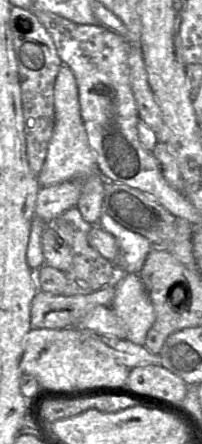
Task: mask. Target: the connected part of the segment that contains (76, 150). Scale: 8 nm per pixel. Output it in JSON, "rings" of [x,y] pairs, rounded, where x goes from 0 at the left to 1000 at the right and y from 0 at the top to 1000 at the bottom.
{"rings":[[[307,144],[267,189],[272,282],[238,327],[238,345],[188,392],[203,421],[252,419],[351,403],[411,403],[406,432],[381,466],[411,493],[480,507],[510,477],[520,403],[485,385],[475,354],[441,327],[406,270],[386,196],[361,160]]]}

